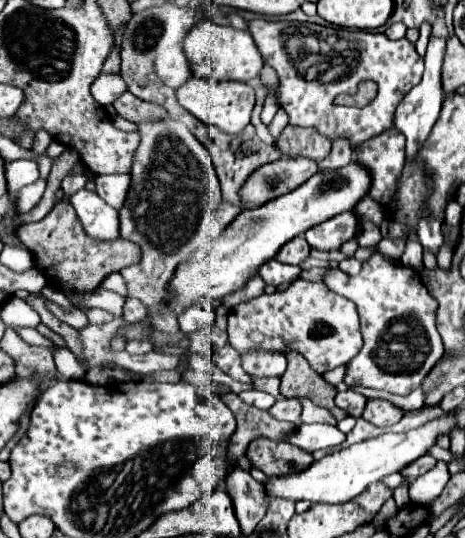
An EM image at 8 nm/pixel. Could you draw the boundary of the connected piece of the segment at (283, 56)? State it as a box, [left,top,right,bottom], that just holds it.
[248,18,424,146]

